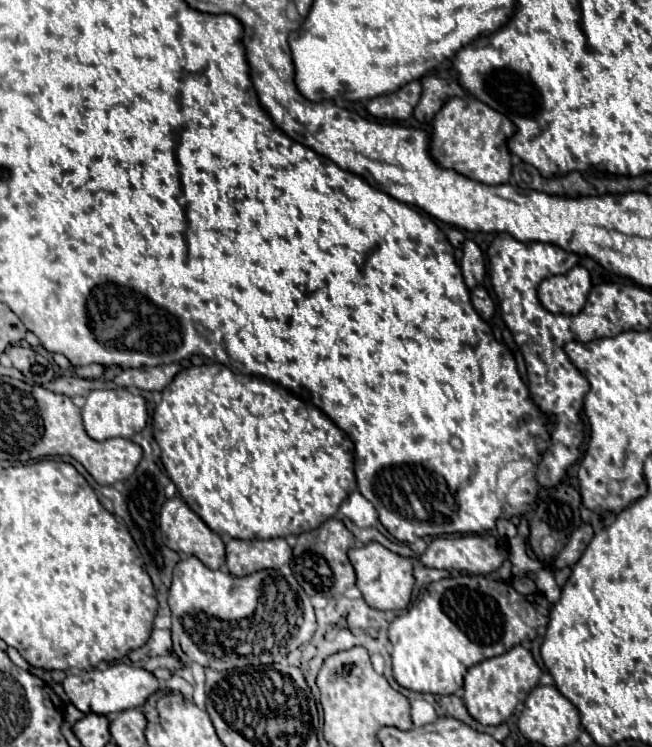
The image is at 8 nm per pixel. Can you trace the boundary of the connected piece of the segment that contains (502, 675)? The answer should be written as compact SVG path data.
M516 645L504 655L486 659L470 667L464 677L464 703L468 707L468 713L482 725L504 723L520 703L520 697L528 697L528 693L538 685L540 675L542 669L536 665L532 653L522 645Z

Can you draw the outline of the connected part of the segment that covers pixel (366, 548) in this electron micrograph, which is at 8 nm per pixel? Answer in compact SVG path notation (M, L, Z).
M372 541L362 547L354 547L348 551L348 557L356 571L356 587L362 591L366 603L374 609L404 609L410 603L414 575L412 575L412 559L392 553L380 543Z

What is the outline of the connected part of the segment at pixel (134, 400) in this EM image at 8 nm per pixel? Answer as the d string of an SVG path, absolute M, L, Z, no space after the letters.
M128 389L90 391L86 397L86 405L82 407L82 419L84 419L86 433L96 441L104 441L112 437L132 437L132 433L138 433L146 427L146 421L148 421L146 399L142 395L130 393Z

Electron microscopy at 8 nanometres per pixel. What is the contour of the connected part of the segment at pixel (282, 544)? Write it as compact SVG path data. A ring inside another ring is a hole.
M230 539L226 543L226 565L236 577L256 573L258 569L280 569L292 557L292 549L286 539L266 539L266 541L242 541Z

